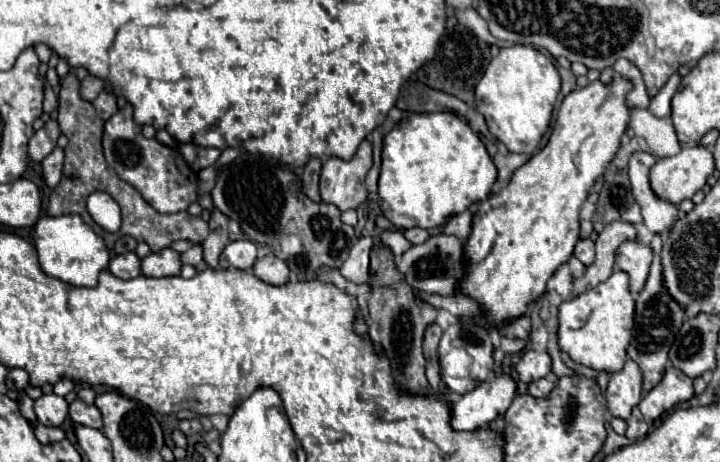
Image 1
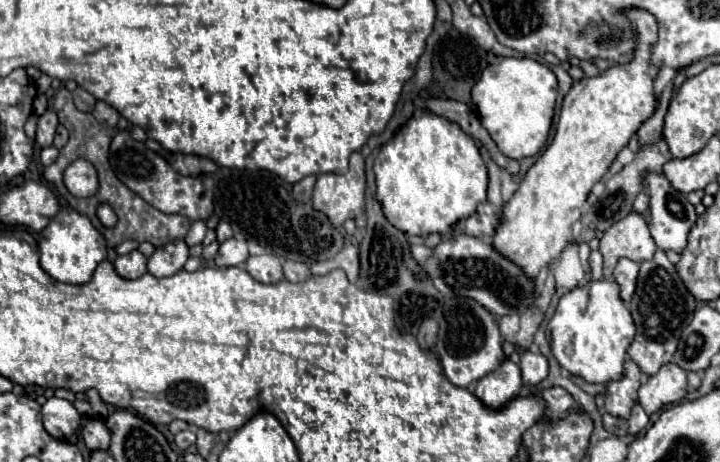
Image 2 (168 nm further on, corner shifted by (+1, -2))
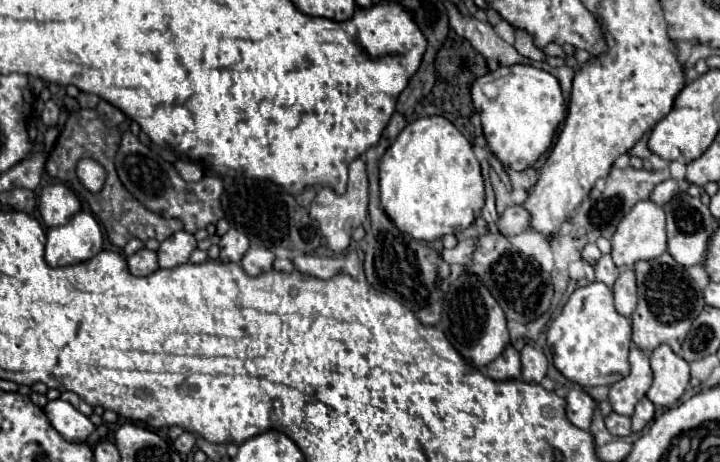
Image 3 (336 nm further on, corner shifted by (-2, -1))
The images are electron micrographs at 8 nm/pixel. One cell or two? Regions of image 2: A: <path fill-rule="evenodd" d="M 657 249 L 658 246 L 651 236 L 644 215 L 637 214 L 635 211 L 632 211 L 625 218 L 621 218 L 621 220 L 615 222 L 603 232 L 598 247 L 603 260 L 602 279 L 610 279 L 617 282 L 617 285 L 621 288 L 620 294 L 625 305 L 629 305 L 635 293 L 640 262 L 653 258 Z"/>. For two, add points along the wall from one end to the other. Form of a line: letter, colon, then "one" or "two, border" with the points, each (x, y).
A: two, border (639, 262), (629, 257), (621, 257), (614, 265), (612, 279)

